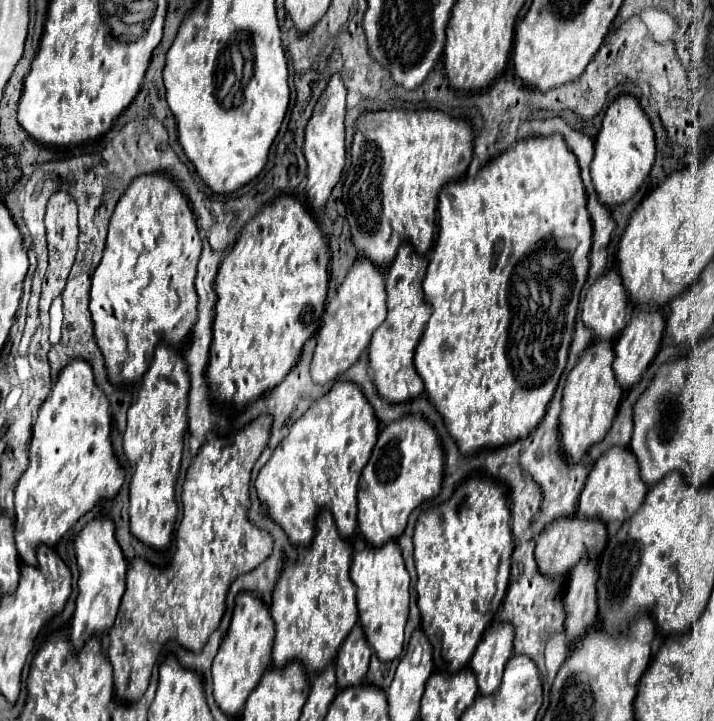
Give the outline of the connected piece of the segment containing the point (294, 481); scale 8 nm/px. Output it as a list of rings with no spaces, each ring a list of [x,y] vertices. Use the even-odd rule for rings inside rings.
[[[335,381],[333,387],[327,391],[327,395],[317,399],[305,411],[305,415],[291,425],[289,435],[275,447],[271,459],[259,471],[255,489],[257,489],[259,499],[269,507],[269,515],[273,517],[273,521],[283,527],[283,531],[289,535],[293,545],[311,543],[311,535],[315,529],[315,515],[321,507],[333,513],[337,531],[339,535],[343,535],[343,539],[349,539],[355,533],[357,529],[357,483],[371,455],[377,433],[379,433],[379,423],[373,413],[373,407],[369,405],[361,387],[357,387],[351,381]]]

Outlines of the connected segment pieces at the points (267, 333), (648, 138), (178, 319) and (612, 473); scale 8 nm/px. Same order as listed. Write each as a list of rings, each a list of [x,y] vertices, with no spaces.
[[[293,197],[275,199],[243,227],[215,279],[217,305],[207,367],[213,399],[243,407],[285,379],[303,343],[321,325],[329,259],[317,221]]]
[[[619,95],[605,111],[599,135],[595,139],[595,157],[591,163],[591,179],[603,205],[619,205],[627,201],[649,175],[655,161],[653,127],[633,95]]]
[[[163,173],[141,175],[139,183],[131,183],[121,195],[111,223],[103,259],[93,275],[89,311],[95,325],[95,337],[101,353],[105,355],[105,367],[113,385],[137,383],[151,363],[151,355],[163,339],[173,347],[179,345],[191,331],[197,315],[195,295],[195,273],[201,255],[201,237],[197,233],[195,215],[189,207],[187,197],[173,179]]]
[[[611,447],[593,465],[577,503],[577,515],[599,517],[605,523],[609,521],[623,523],[641,507],[645,495],[647,495],[647,485],[641,479],[641,471],[635,455],[627,447]]]

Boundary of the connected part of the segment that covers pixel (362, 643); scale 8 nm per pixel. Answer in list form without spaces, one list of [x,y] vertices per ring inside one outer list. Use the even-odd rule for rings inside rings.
[[[357,623],[337,653],[337,685],[339,689],[363,683],[371,659],[371,647]]]

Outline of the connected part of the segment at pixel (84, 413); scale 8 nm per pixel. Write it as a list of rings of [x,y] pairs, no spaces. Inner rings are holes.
[[[73,359],[63,367],[53,383],[51,395],[41,403],[37,423],[29,441],[29,465],[15,485],[15,545],[19,557],[27,565],[35,565],[35,551],[43,545],[55,545],[99,499],[111,499],[125,483],[125,469],[113,455],[109,441],[111,417],[105,393],[95,385],[91,365],[83,359]]]

